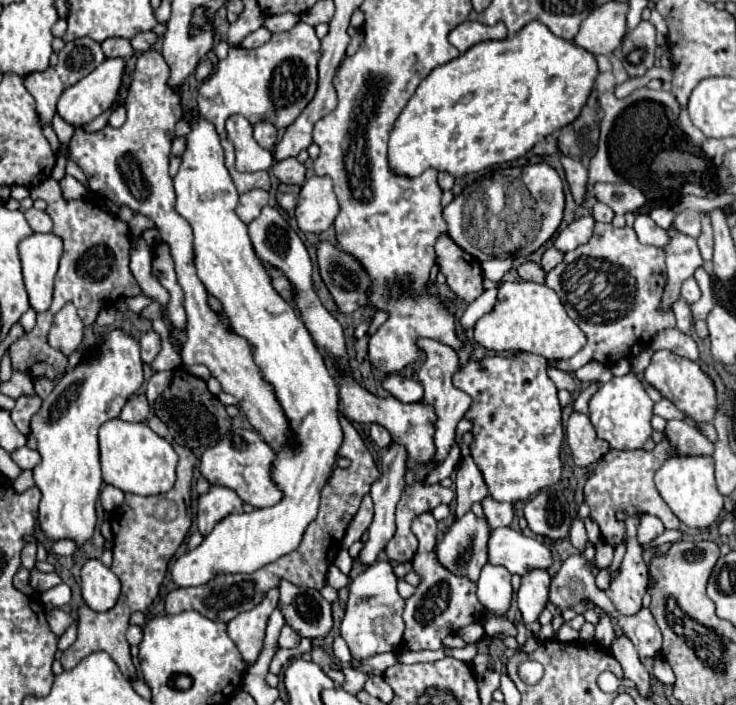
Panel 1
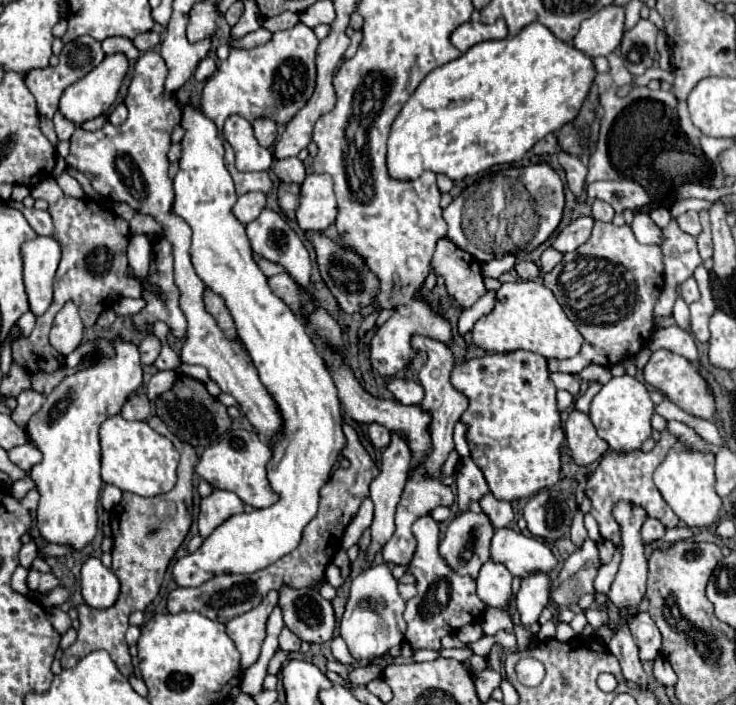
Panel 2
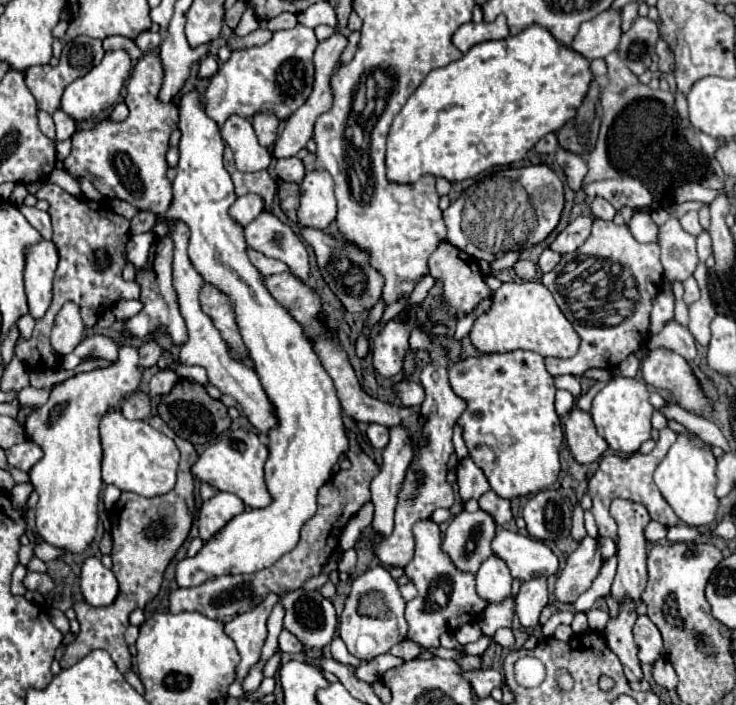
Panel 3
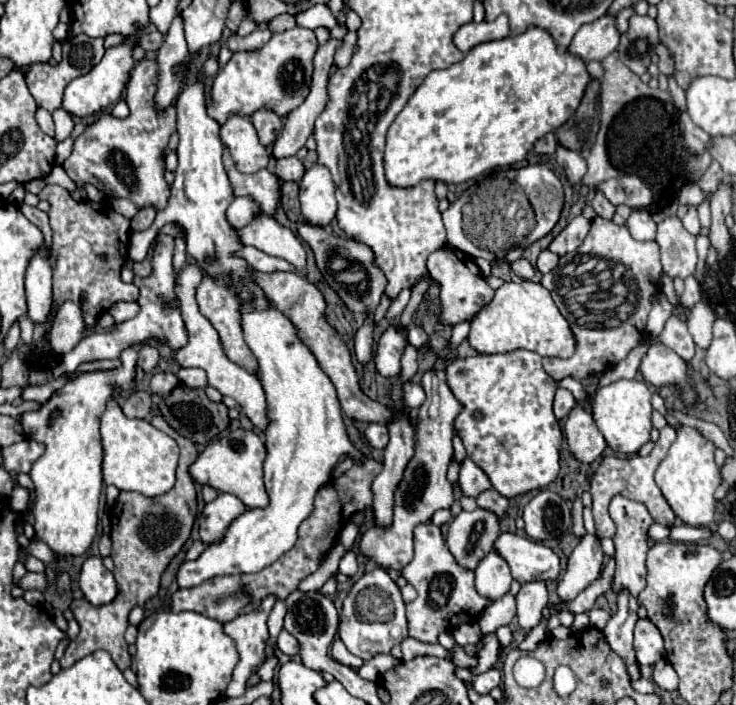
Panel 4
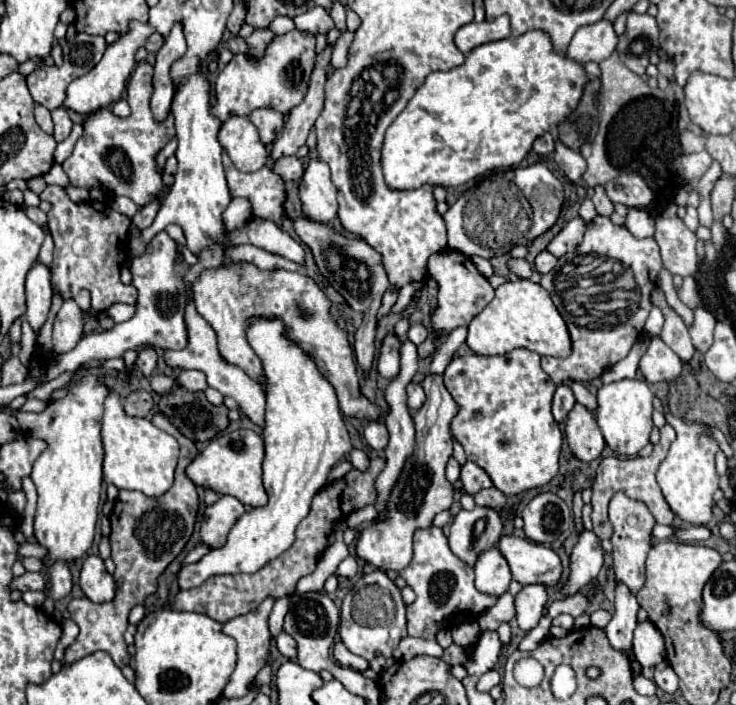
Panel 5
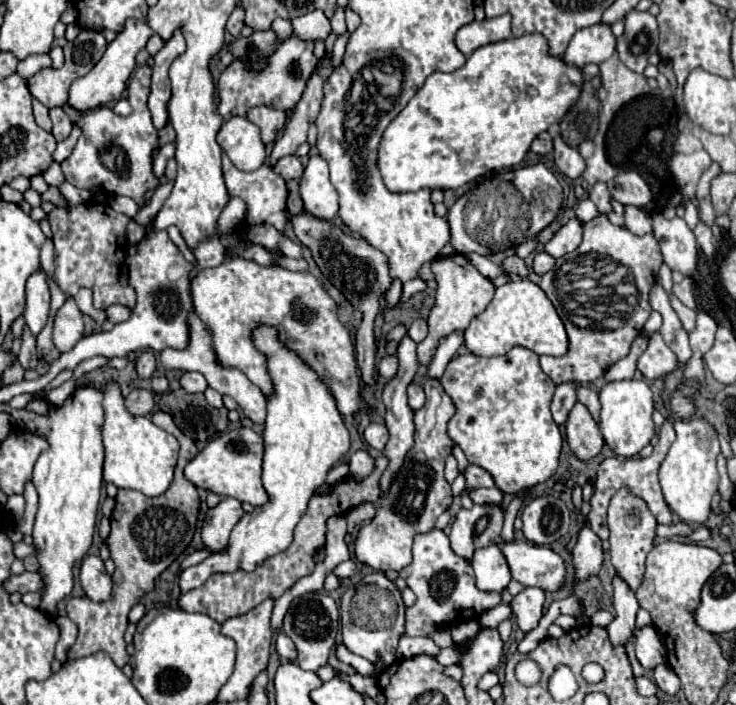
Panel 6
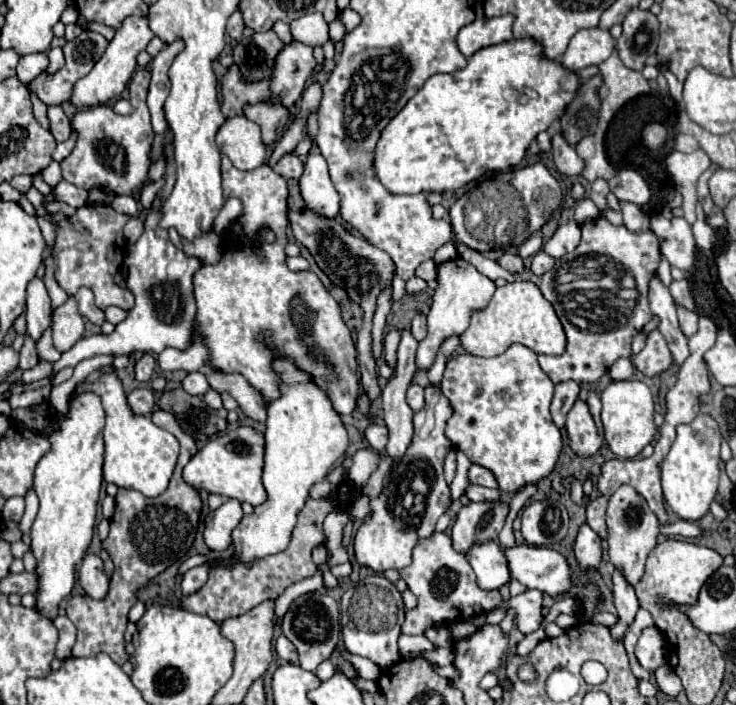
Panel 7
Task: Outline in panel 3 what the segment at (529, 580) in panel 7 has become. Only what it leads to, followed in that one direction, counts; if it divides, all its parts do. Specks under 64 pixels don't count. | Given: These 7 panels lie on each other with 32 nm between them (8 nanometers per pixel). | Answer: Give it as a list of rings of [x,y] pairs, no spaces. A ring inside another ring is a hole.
[[[498,528],[492,540],[492,554],[504,560],[512,576],[518,580],[558,572],[558,558],[544,542],[504,528]]]

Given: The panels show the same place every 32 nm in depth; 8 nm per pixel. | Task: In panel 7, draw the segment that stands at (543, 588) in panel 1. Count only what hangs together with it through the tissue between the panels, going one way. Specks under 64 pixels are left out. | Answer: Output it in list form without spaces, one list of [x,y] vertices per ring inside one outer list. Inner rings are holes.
[[[526,590],[526,592],[518,594],[516,598],[502,600],[498,606],[506,609],[514,608],[516,610],[516,624],[518,624],[520,632],[528,634],[540,626],[542,598],[544,598],[544,594],[540,590]]]

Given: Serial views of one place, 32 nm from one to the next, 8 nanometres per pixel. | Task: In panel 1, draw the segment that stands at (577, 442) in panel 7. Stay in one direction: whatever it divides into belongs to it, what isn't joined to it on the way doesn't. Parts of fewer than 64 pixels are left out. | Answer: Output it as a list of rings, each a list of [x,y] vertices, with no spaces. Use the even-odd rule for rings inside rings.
[[[572,412],[572,416],[568,418],[566,440],[576,466],[590,466],[610,450],[606,440],[600,440],[596,436],[590,418],[578,412]]]

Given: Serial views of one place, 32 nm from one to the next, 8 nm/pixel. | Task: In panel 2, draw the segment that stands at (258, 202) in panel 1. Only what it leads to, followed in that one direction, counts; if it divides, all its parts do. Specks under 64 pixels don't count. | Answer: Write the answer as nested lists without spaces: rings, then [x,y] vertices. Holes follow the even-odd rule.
[[[244,194],[238,198],[234,206],[234,214],[242,224],[248,224],[250,220],[258,218],[260,210],[266,206],[266,194]]]

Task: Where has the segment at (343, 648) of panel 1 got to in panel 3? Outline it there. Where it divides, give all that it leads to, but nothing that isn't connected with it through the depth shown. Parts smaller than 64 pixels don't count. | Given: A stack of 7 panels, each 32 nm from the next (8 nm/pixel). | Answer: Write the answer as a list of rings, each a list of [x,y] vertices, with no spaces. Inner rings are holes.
[[[332,640],[330,648],[332,648],[334,660],[338,660],[338,662],[342,662],[342,664],[346,664],[346,666],[358,666],[358,664],[360,664],[360,660],[354,658],[354,656],[346,650],[346,644],[344,644],[342,640]]]

